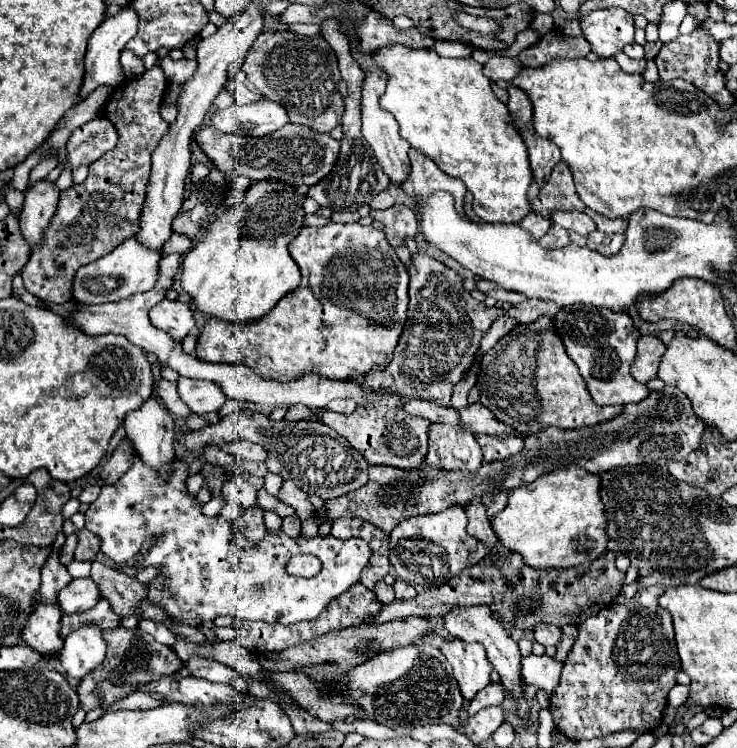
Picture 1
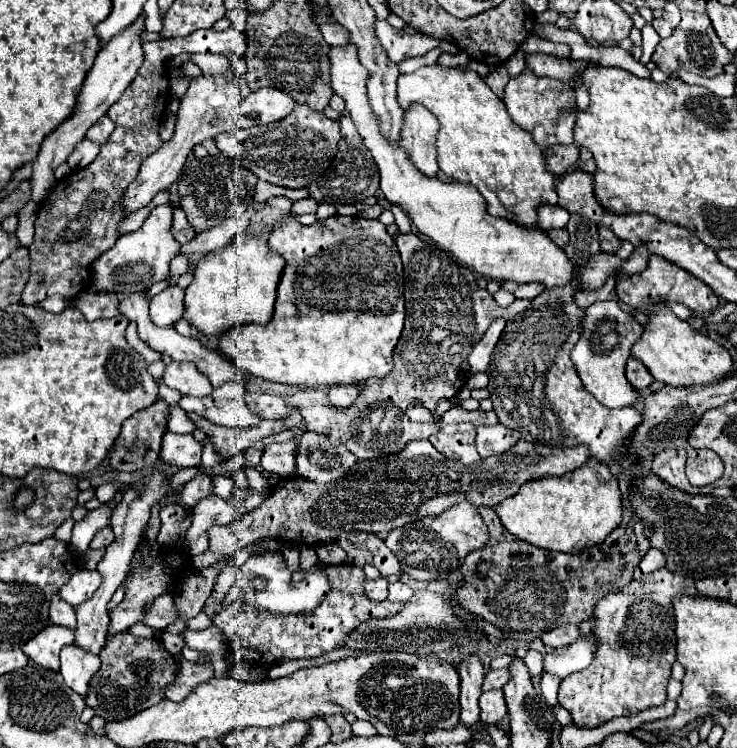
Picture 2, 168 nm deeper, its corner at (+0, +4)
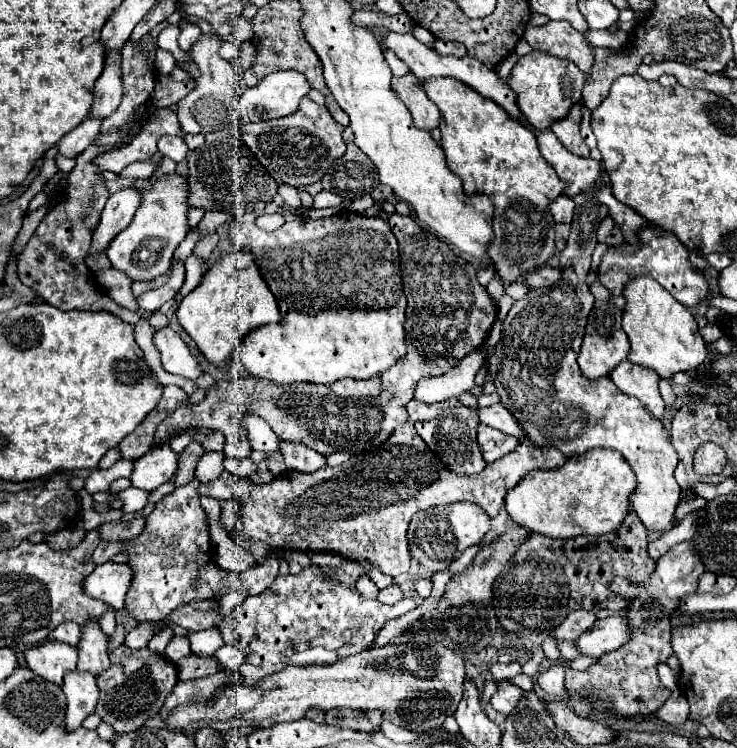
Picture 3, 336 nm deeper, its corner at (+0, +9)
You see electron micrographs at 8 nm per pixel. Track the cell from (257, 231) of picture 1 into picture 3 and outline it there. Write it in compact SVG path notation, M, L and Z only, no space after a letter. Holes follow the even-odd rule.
M234 252L218 260L202 278L200 286L180 302L176 310L180 326L196 342L202 356L214 366L230 366L242 338L260 326L280 322L274 294L264 286L258 266L248 252Z

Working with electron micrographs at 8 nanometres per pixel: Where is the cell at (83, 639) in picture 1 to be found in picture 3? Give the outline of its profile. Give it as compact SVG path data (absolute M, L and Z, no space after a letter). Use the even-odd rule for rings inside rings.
M68 674L64 678L64 694L66 694L66 716L64 726L68 732L74 732L82 726L82 722L94 714L98 704L98 688L96 680L88 678L88 674Z

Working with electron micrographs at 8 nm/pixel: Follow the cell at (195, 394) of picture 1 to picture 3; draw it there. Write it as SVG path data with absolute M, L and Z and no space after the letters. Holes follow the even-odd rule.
M158 328L154 332L154 346L162 356L162 366L166 372L180 374L190 380L196 380L202 374L196 358L172 328Z

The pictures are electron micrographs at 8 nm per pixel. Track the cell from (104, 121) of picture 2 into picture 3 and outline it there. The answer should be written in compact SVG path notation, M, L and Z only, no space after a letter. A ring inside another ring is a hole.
M120 50L106 54L106 64L100 78L94 84L94 104L92 116L106 118L112 114L122 100L122 70L120 70Z

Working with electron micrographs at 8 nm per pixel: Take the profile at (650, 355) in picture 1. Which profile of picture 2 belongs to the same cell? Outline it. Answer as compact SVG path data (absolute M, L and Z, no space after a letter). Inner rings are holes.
M630 357L630 359L628 359L626 377L628 377L628 381L630 381L638 391L644 391L644 389L654 381L654 377L652 377L650 371L646 369L646 365L644 365L640 359L636 359L636 357Z

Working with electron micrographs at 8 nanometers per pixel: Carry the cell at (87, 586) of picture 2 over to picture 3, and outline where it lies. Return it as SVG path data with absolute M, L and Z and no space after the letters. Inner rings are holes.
M106 562L96 566L96 570L84 578L84 592L92 598L98 598L114 608L124 608L124 596L132 582L132 568L130 564Z

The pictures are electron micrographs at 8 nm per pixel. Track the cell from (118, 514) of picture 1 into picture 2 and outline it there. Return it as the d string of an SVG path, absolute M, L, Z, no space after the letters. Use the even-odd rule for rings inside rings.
M280 551L264 553L264 555L252 555L246 561L246 565L242 567L242 571L240 571L238 583L244 589L244 595L242 595L240 603L242 605L252 605L252 607L256 607L260 611L268 611L268 613L274 613L274 615L280 615L280 613L284 613L284 615L308 613L308 611L316 609L324 601L326 593L332 587L330 579L328 579L328 573L326 573L326 567L328 567L328 563L324 563L320 559L312 567L308 567L306 571L300 567L298 571L304 575L304 579L296 587L292 587L292 575L294 575L294 571L286 565L286 559L284 559L284 555ZM252 575L264 575L268 579L268 585L266 585L264 591L254 591L254 589L248 587L248 579Z

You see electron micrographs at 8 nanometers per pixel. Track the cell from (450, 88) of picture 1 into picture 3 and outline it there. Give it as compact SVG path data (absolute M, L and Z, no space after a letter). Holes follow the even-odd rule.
M430 78L424 82L428 98L438 106L442 114L442 148L446 152L446 162L454 174L462 178L464 194L484 194L494 204L494 240L488 246L490 264L496 268L498 278L504 284L514 284L524 278L524 274L538 270L540 266L550 264L556 254L554 244L554 218L550 214L550 204L564 194L566 182L558 178L552 166L542 158L538 150L536 136L524 124L512 120L496 102L484 100L484 96L472 92L472 88L456 82L452 78Z

